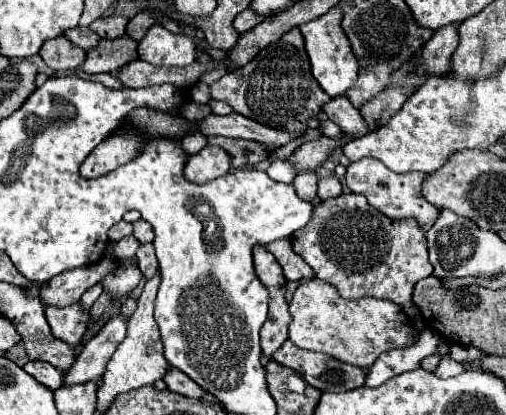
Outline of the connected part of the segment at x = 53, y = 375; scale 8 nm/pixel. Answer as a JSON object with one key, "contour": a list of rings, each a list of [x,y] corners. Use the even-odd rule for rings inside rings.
{"contour":[[[27,361],[23,367],[29,375],[33,375],[37,381],[41,381],[43,385],[47,385],[49,389],[59,389],[61,387],[61,373],[51,365],[51,363],[43,363],[43,361]]]}

